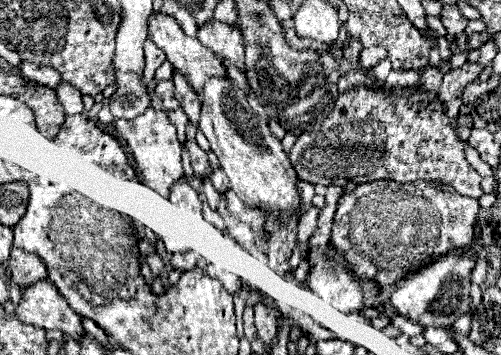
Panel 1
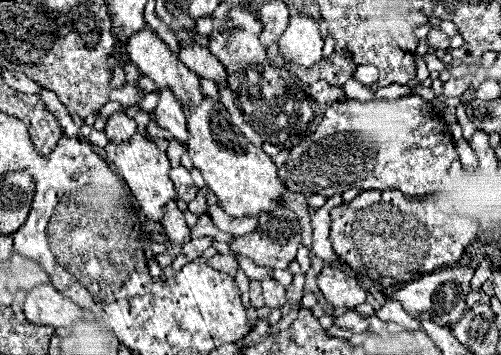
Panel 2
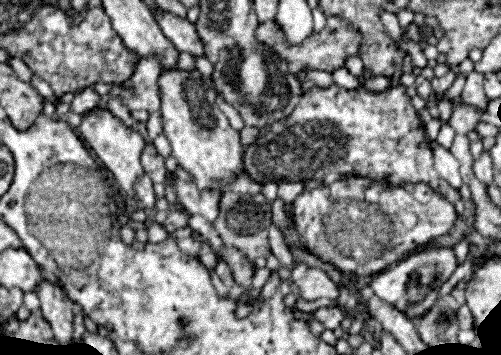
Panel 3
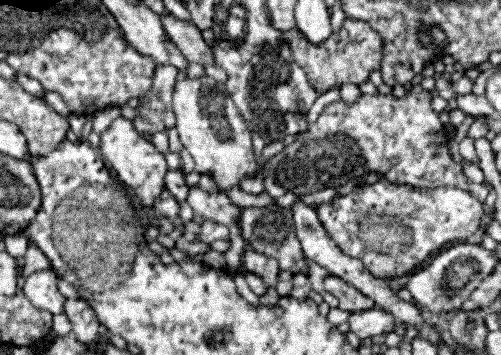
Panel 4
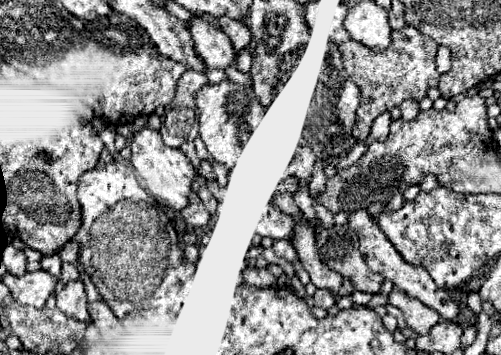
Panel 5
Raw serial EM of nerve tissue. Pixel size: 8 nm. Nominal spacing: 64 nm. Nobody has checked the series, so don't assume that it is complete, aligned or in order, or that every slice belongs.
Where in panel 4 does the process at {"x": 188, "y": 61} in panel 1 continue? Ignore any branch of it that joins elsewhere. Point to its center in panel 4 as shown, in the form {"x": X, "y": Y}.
{"x": 143, "y": 28}

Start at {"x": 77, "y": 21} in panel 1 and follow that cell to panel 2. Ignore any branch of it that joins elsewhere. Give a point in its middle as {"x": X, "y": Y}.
{"x": 67, "y": 55}

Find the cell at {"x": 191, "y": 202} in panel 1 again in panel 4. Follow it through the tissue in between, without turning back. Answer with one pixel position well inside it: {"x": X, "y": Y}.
{"x": 166, "y": 204}

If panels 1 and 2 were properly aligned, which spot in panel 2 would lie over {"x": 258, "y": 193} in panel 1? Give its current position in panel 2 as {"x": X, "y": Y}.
{"x": 254, "y": 207}

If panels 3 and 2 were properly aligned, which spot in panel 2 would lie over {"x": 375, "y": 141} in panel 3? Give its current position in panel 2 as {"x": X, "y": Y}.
{"x": 398, "y": 147}

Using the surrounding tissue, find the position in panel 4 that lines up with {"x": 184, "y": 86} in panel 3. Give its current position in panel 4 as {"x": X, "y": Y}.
{"x": 203, "y": 102}

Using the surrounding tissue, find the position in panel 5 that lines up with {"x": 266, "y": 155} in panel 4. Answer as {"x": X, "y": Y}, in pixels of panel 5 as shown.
{"x": 330, "y": 174}

